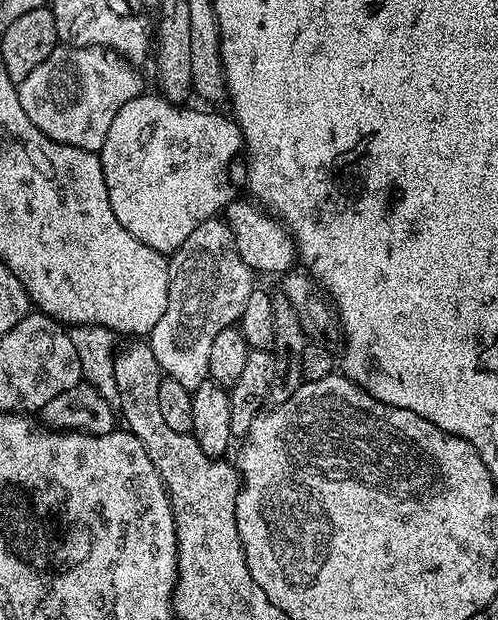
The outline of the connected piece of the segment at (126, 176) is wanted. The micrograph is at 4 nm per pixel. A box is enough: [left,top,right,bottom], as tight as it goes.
[100,91,244,255]

